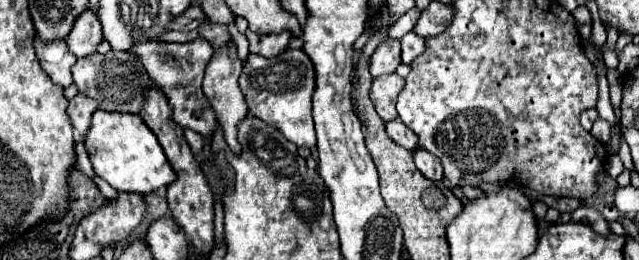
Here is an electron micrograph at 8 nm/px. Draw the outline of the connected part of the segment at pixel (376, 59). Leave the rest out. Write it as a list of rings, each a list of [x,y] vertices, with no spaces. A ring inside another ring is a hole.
[[[385,39],[375,53],[371,55],[371,63],[369,63],[369,73],[373,77],[381,77],[387,73],[395,73],[397,65],[401,63],[401,49],[399,49],[399,41],[397,39]]]

